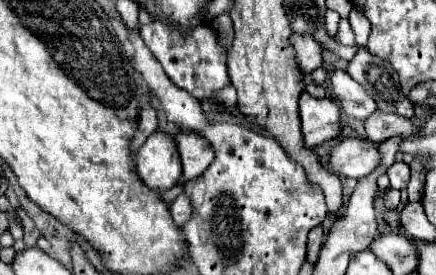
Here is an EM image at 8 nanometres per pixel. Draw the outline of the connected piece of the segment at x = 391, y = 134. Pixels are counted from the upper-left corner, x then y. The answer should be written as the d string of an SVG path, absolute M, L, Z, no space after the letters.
M376 111L366 119L366 133L374 143L384 143L388 139L408 139L416 131L416 123L412 119Z

